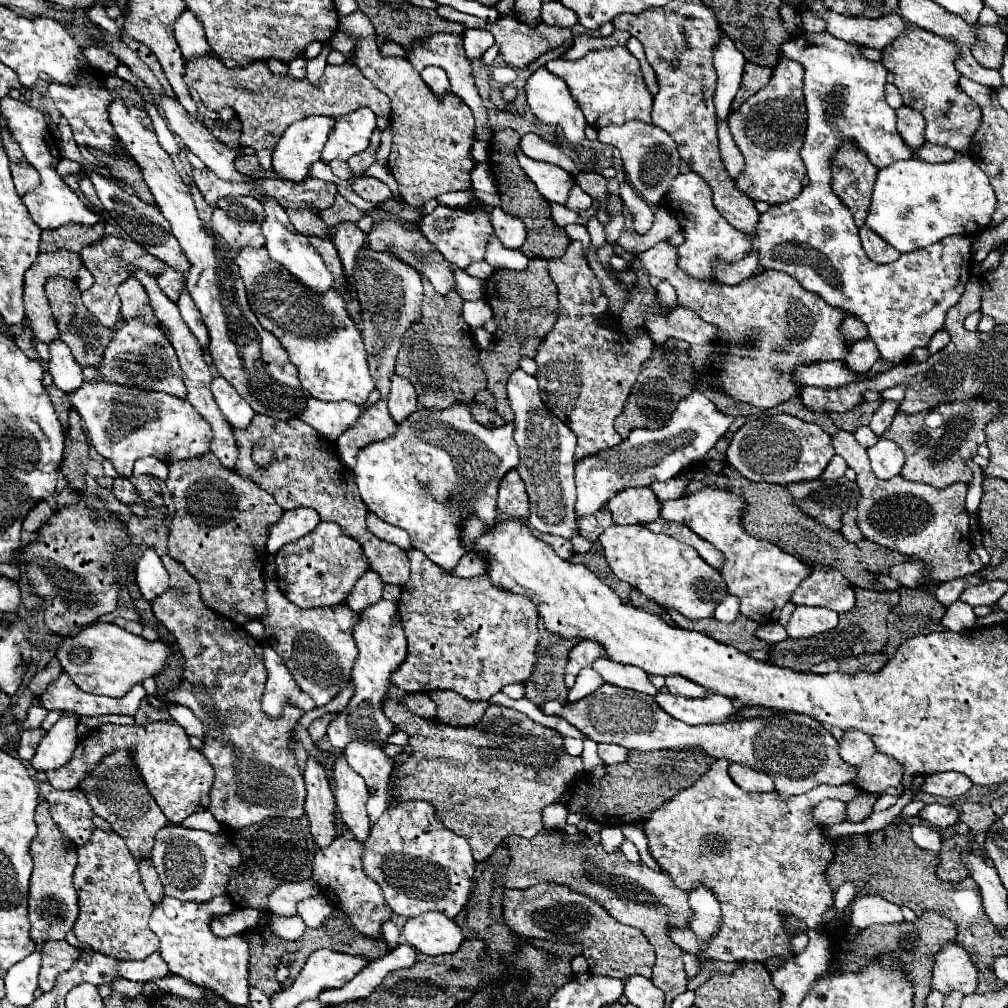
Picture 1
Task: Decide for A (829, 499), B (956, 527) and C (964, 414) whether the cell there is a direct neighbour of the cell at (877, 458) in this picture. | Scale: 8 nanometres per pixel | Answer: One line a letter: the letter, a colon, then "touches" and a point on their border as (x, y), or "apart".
A: apart
B: touches (873, 471)
C: touches (899, 448)

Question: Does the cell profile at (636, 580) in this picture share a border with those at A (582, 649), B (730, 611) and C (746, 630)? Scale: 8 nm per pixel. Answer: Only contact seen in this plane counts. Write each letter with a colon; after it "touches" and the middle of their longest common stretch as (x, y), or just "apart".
A: apart
B: touches (718, 604)
C: touches (687, 617)

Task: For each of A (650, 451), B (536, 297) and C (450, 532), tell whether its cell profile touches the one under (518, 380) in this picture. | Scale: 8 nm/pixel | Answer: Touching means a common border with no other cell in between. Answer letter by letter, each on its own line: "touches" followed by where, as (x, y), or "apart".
A: touches (575, 489)
B: touches (507, 395)
C: touches (516, 443)

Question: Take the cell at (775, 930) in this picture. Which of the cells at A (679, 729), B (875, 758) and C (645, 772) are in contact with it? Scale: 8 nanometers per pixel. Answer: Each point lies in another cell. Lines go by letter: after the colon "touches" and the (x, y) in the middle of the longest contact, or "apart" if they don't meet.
A: touches (809, 790)
B: touches (858, 786)
C: touches (678, 792)

